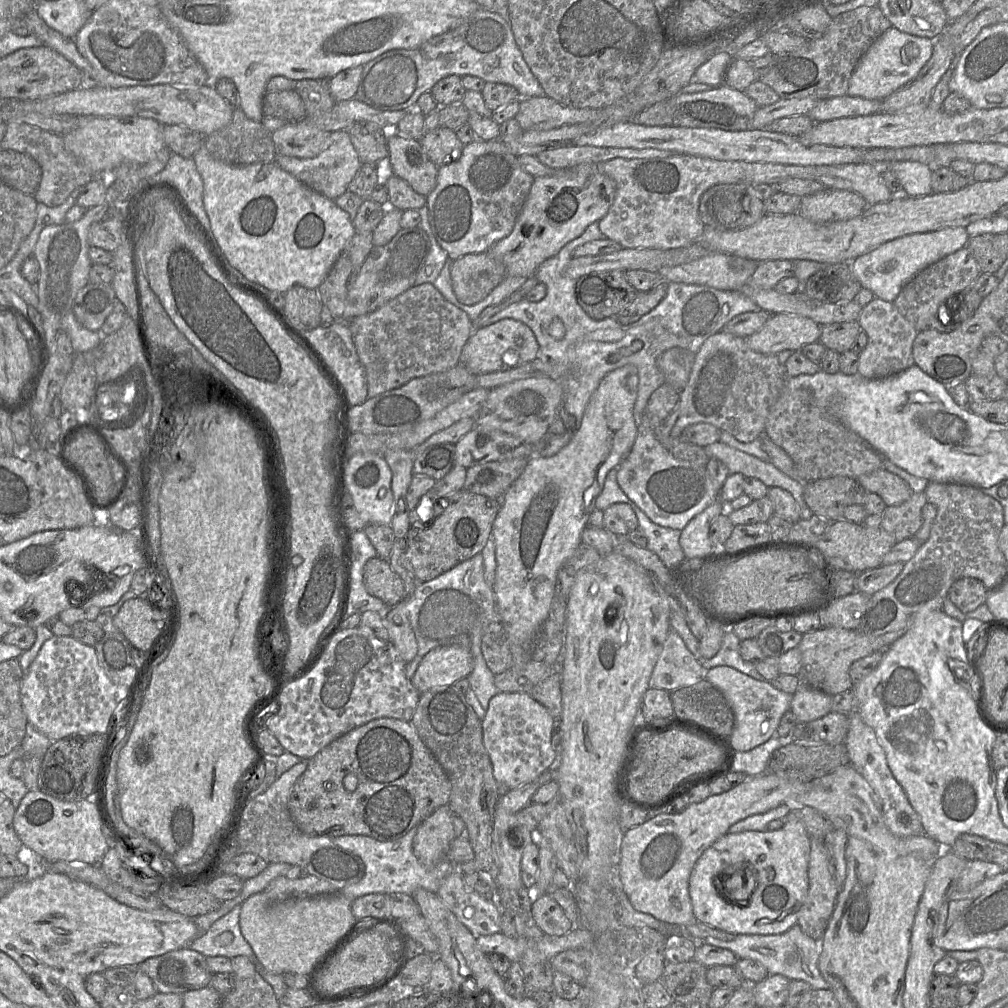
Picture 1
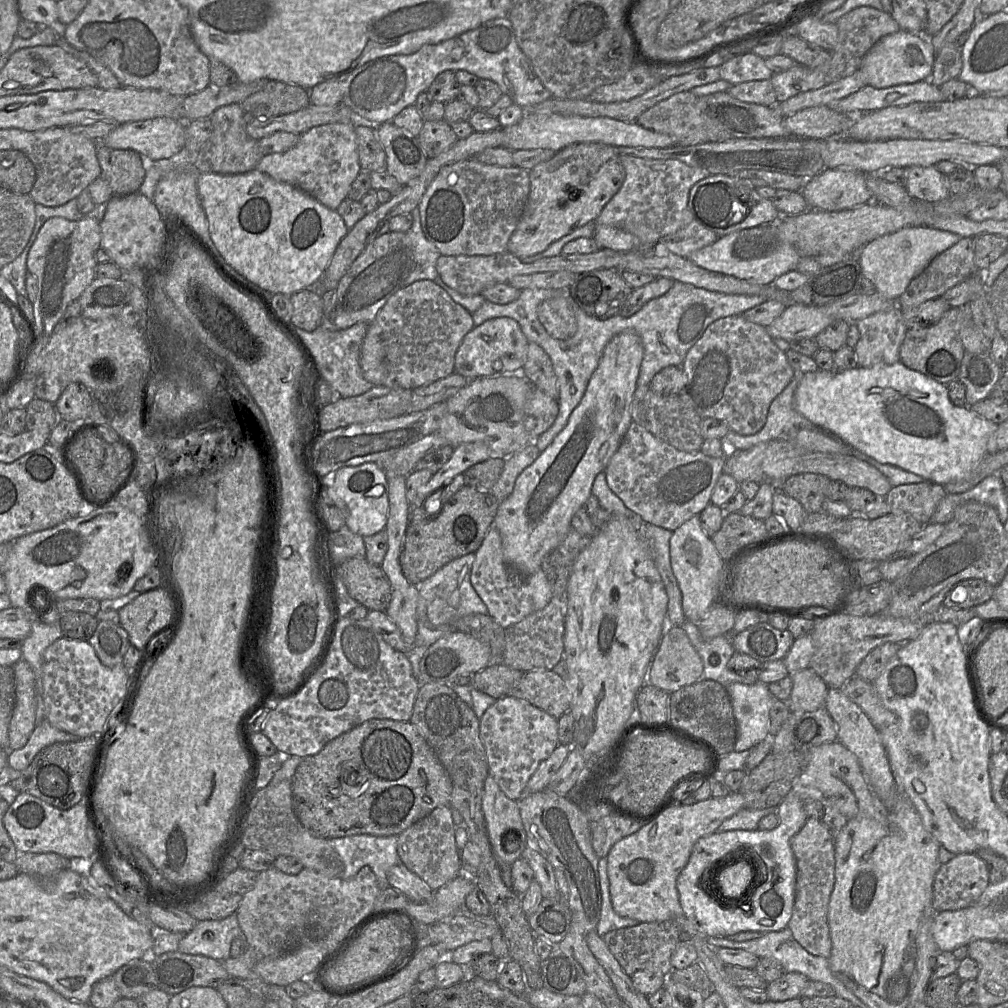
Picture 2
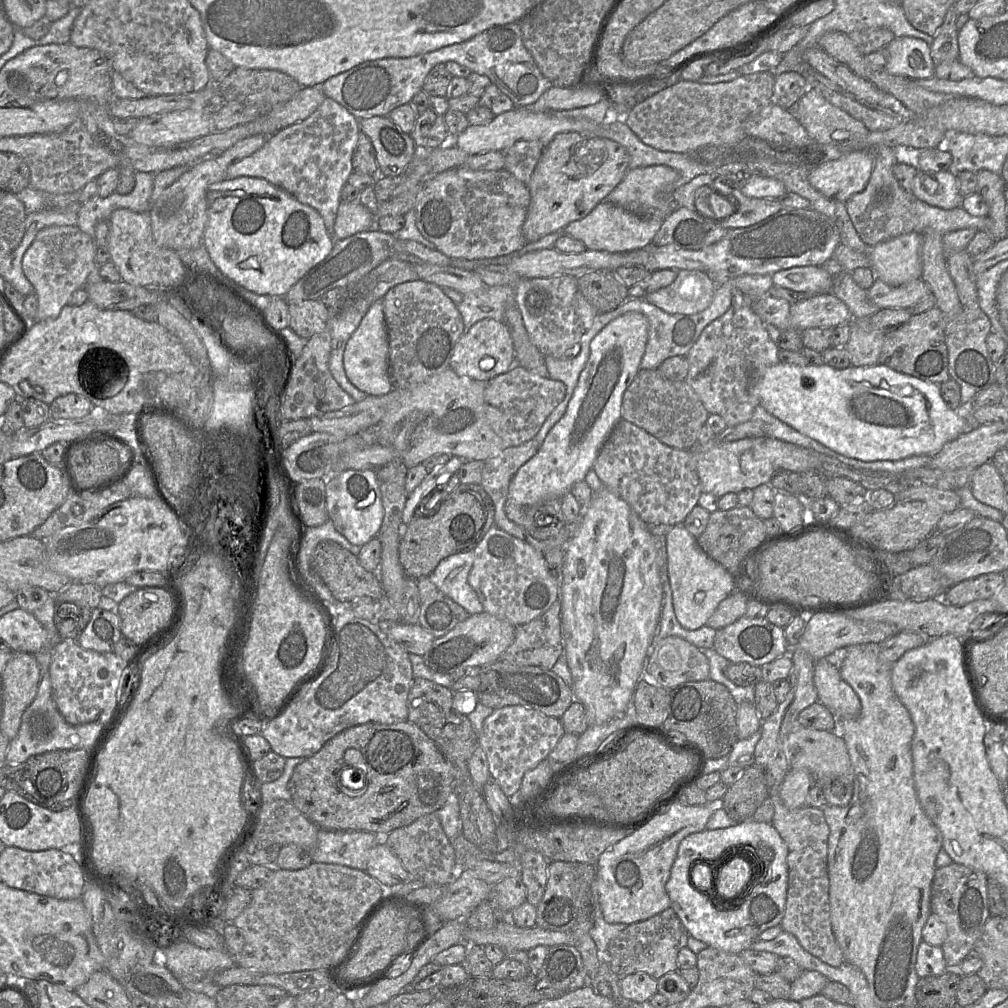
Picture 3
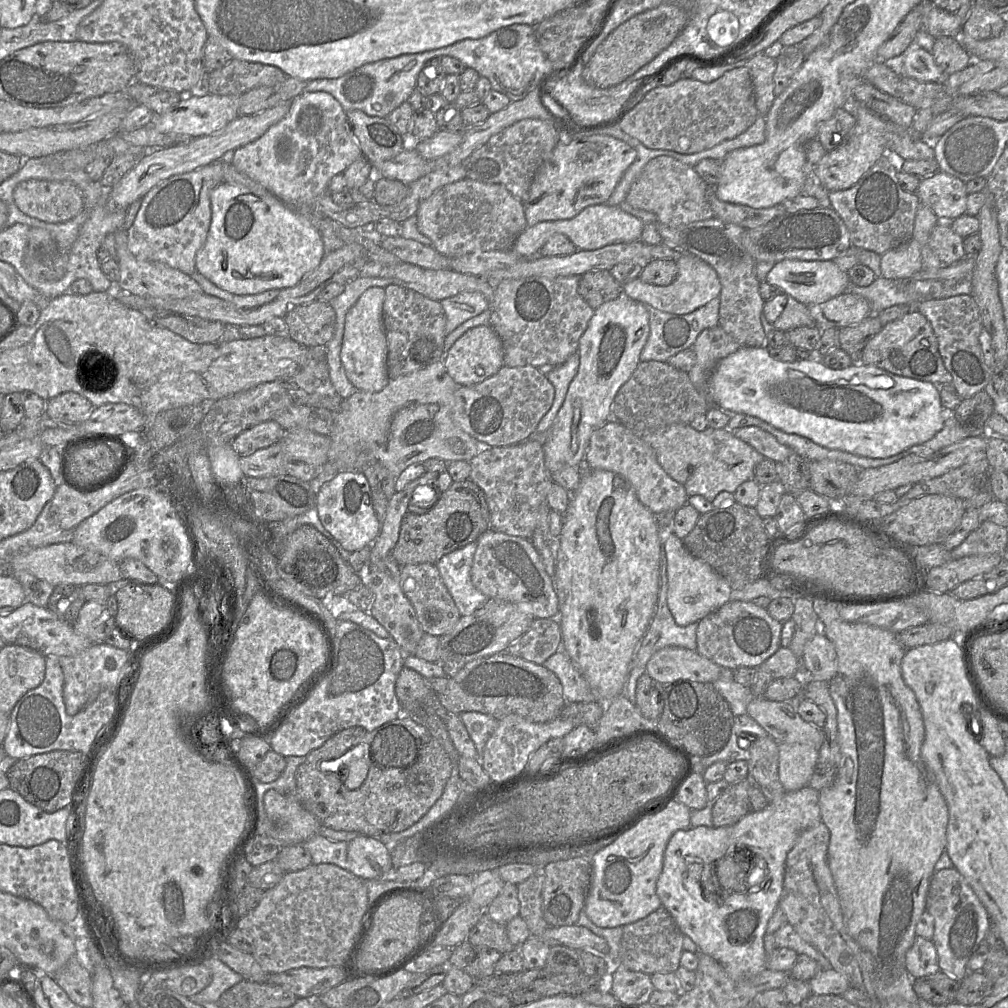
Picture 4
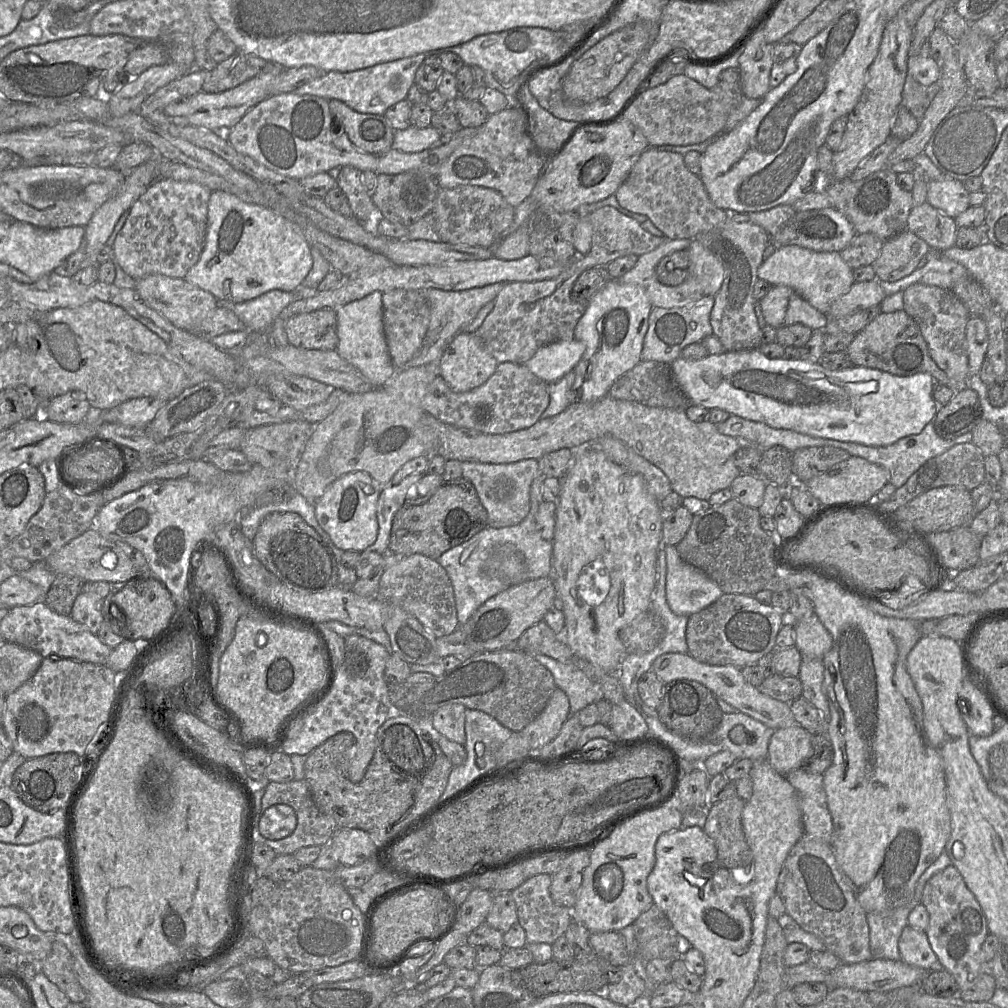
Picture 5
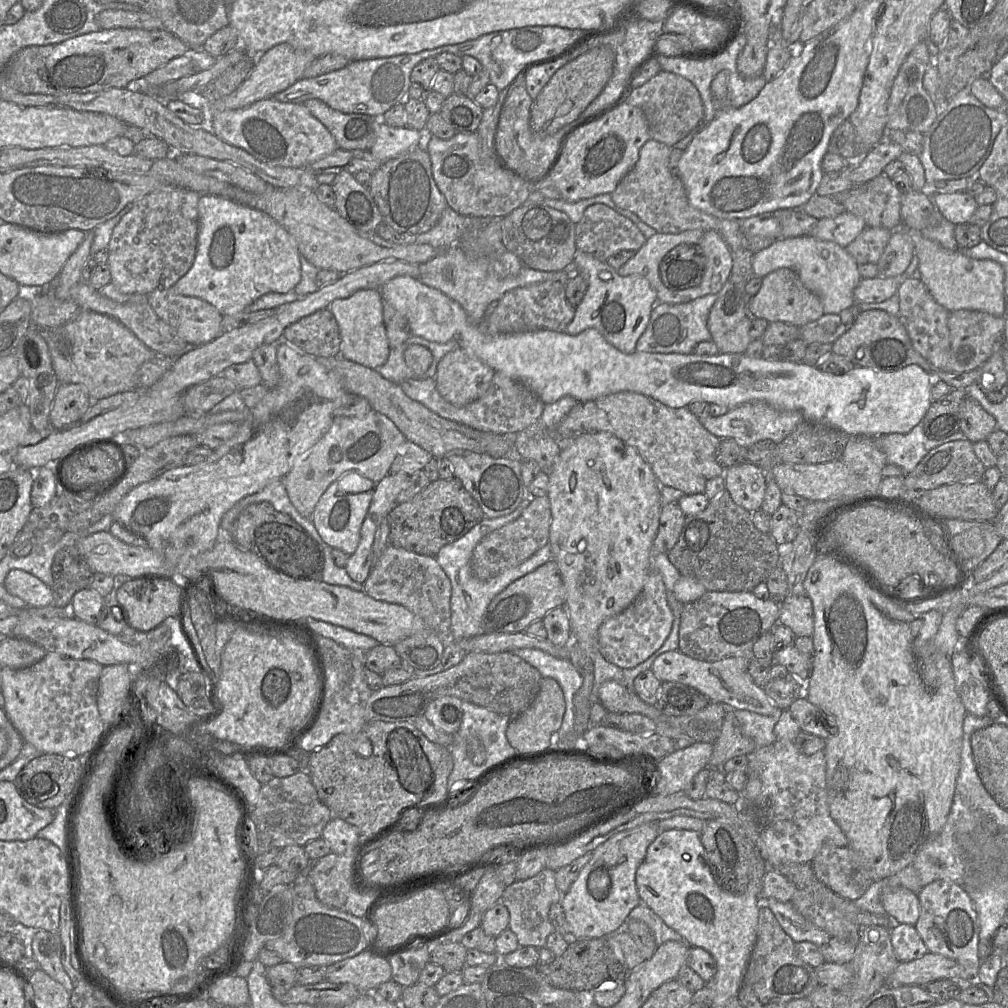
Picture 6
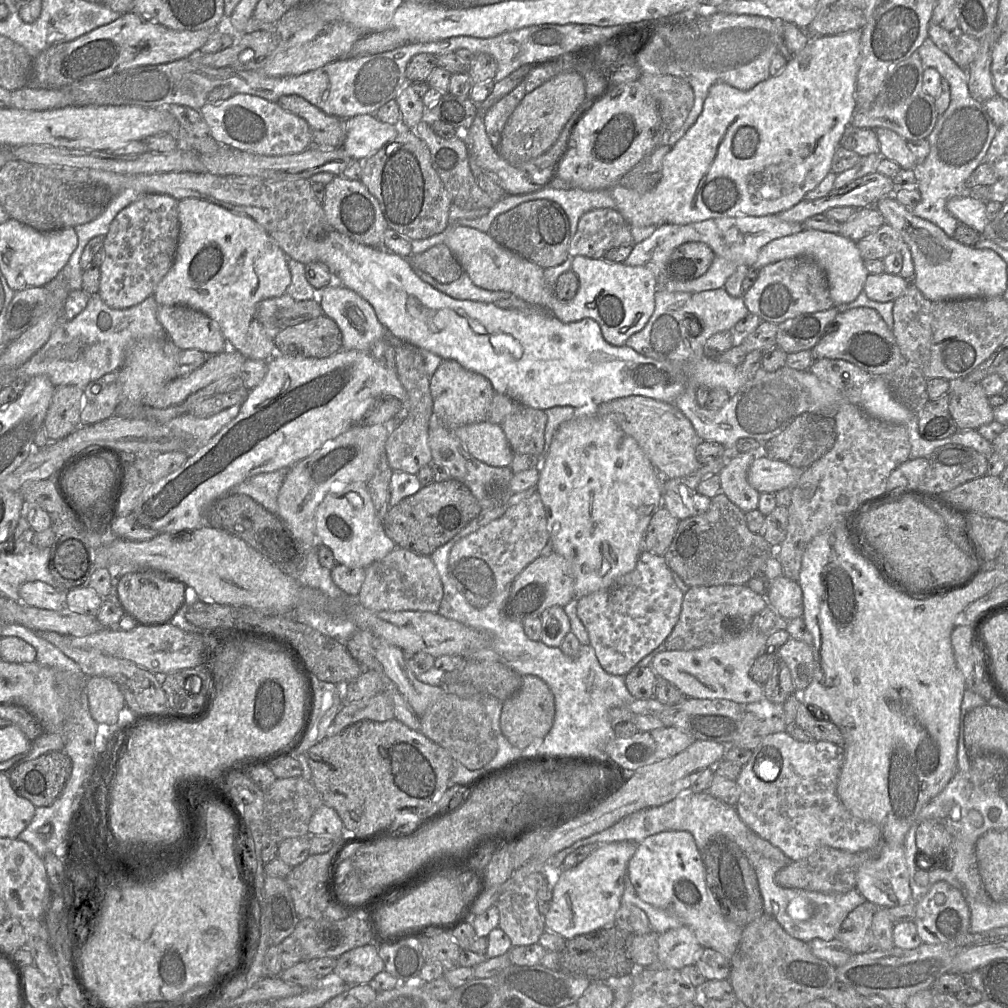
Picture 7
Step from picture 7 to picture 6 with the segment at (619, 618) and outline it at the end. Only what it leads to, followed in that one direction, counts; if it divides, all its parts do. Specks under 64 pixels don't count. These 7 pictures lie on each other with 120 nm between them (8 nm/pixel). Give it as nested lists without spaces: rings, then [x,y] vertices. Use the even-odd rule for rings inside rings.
[[[651,570],[637,598],[625,610],[606,619],[600,626],[597,635],[598,650],[608,662],[621,669],[634,668],[664,644],[671,632],[673,620],[663,579],[659,573]]]

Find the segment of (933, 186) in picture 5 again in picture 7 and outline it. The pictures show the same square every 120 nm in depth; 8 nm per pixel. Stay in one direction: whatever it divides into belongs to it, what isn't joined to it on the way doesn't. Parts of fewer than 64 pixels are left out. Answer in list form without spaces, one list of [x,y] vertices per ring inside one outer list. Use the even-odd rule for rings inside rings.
[[[968,194],[951,198],[946,208],[960,223],[975,229],[981,235],[989,223],[986,203]]]

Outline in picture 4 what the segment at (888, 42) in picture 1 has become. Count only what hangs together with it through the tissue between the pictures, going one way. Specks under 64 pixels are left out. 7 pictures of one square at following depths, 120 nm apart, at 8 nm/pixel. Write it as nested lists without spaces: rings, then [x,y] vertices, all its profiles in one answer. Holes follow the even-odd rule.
[[[911,43],[898,59],[898,69],[906,76],[923,82],[939,82],[945,72],[936,64],[931,52]]]

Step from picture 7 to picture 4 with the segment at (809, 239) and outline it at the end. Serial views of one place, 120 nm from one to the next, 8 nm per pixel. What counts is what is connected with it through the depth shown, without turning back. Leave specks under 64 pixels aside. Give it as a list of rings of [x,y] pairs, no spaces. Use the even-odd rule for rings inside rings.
[[[782,260],[776,262],[769,271],[765,281],[777,286],[797,301],[805,304],[820,304],[847,291],[850,278],[833,260]]]

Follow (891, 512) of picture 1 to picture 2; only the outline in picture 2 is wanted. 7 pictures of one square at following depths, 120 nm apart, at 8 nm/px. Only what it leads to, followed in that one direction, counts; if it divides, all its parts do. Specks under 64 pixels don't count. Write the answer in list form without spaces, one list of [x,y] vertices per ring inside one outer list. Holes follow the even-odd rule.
[[[924,481],[892,487],[886,495],[889,512],[910,514],[926,525],[930,522],[939,502],[947,495],[943,485]]]

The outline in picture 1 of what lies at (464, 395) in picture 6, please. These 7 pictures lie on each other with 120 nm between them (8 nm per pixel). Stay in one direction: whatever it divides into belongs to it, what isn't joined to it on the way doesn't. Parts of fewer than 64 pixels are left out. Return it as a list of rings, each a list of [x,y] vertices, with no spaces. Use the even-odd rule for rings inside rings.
[[[502,319],[491,325],[475,330],[462,349],[459,364],[472,374],[508,371],[535,360],[539,354],[539,344],[533,331],[515,319]]]

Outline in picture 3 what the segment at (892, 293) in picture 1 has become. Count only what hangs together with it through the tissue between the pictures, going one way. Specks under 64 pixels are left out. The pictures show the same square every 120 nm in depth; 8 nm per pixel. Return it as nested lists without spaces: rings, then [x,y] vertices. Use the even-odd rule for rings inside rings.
[[[913,231],[869,248],[870,268],[876,278],[890,285],[921,278],[922,241],[922,234]]]

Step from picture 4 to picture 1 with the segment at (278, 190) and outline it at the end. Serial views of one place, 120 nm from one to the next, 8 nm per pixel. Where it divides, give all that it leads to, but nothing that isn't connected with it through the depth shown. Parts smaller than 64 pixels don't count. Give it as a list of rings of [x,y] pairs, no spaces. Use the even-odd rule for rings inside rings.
[[[344,130],[331,132],[331,144],[314,158],[276,156],[274,162],[309,188],[331,200],[348,190],[348,184],[362,164],[350,135]]]

